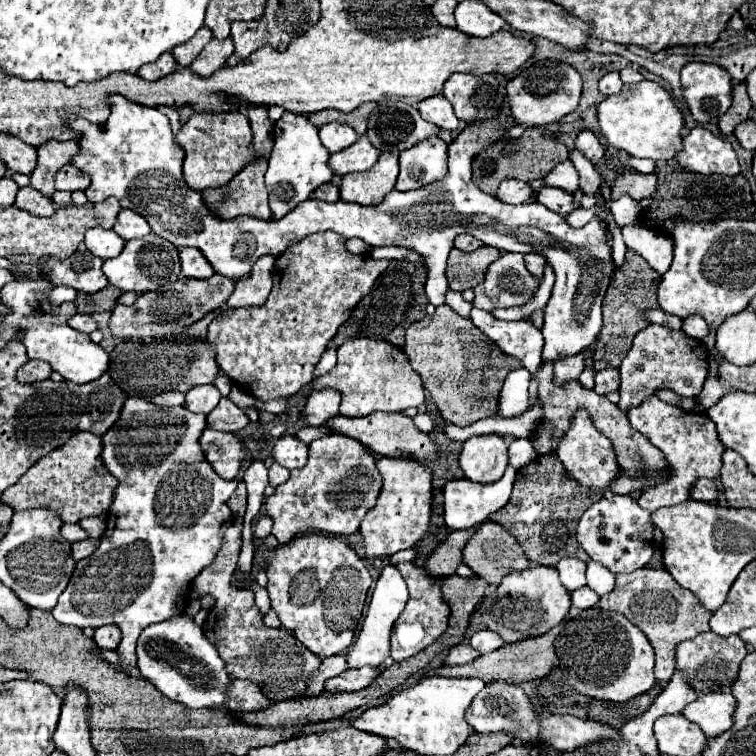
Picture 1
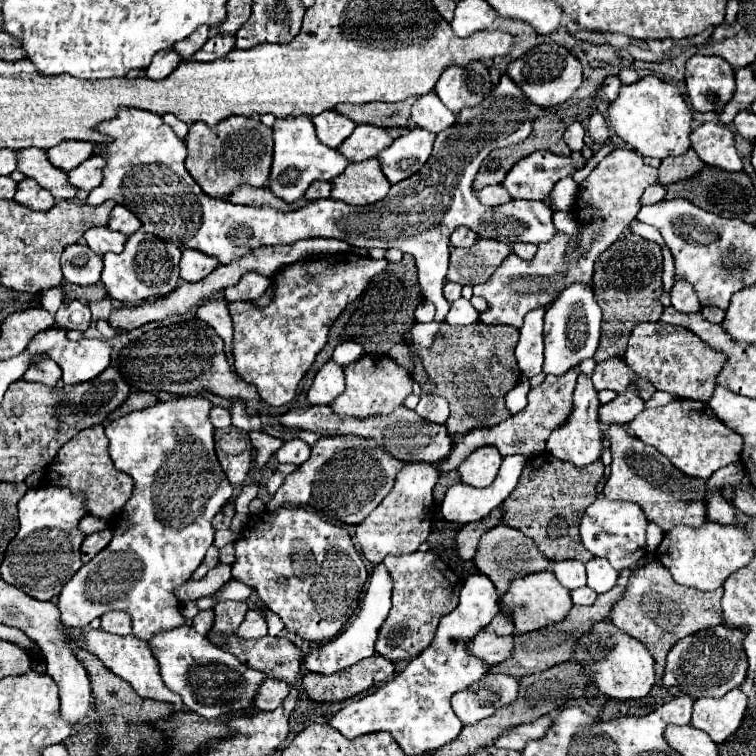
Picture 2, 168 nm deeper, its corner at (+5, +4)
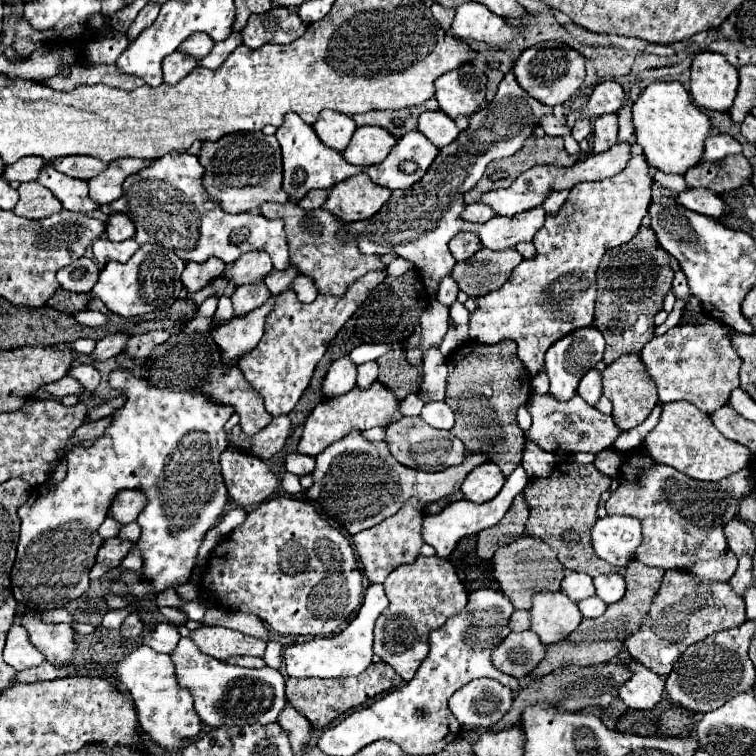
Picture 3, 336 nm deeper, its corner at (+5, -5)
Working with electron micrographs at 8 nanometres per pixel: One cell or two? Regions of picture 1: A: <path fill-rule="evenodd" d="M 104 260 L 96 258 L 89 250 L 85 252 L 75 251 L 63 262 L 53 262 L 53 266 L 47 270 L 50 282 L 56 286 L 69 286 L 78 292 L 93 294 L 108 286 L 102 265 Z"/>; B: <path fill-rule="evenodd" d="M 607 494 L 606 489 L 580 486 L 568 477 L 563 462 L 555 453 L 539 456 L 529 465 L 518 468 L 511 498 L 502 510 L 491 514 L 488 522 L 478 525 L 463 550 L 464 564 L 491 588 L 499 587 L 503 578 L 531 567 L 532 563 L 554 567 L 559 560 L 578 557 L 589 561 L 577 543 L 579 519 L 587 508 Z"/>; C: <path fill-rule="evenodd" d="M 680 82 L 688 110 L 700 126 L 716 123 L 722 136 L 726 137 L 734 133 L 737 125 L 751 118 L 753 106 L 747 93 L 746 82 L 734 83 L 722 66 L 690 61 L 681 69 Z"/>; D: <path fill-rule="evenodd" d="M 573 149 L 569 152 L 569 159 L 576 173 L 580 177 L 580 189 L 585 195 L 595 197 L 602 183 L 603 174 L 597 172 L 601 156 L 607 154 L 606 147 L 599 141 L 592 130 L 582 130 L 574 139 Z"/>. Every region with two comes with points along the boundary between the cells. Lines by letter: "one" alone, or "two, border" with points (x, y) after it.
A: one
B: two, border (489, 521), (492, 520), (499, 523), (509, 532), (525, 551), (526, 557), (532, 562)
C: two, border (734, 83), (730, 106), (720, 116), (717, 123)
D: two, border (575, 147), (586, 157), (597, 166)

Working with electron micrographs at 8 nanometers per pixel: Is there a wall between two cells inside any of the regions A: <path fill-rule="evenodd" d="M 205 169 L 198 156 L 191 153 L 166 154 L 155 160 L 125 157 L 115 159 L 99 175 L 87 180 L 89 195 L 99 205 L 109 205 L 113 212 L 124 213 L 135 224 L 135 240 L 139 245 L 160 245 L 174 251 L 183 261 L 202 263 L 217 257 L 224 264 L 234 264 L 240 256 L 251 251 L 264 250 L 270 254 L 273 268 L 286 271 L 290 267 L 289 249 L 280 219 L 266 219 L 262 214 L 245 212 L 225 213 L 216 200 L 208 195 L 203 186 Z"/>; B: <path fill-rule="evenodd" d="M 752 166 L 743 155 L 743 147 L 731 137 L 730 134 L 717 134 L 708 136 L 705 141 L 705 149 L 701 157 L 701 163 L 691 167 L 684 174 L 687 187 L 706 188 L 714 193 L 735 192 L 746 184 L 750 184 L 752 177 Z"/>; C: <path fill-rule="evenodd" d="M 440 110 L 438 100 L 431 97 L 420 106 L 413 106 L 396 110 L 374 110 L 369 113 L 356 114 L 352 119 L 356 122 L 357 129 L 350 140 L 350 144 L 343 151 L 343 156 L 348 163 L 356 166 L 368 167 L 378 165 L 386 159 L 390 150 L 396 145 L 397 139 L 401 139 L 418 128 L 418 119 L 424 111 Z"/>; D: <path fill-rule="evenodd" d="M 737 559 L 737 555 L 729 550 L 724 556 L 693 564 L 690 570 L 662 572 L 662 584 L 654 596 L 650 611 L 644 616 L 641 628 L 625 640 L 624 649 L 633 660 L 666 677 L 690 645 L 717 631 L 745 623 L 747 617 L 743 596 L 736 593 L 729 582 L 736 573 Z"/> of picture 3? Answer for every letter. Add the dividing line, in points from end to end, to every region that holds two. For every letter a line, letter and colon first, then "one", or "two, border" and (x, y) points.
A: two, border (153, 160), (150, 166), (131, 174), (123, 182), (122, 194), (111, 205)
B: two, border (742, 152), (727, 155), (717, 163), (706, 160), (701, 162)
C: two, border (357, 127), (364, 124), (382, 126), (396, 139)
D: two, border (689, 570), (697, 580), (728, 581)

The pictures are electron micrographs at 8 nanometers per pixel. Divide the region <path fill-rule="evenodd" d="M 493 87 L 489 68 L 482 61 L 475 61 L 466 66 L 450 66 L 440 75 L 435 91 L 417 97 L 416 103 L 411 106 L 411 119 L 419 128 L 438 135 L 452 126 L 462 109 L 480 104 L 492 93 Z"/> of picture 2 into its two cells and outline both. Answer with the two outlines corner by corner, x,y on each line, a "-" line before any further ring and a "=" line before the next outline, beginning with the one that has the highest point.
475,61
466,66
450,66
446,68
440,75
440,79
438,79
436,91
444,106
458,115
462,109
480,104
492,93
493,87
489,68
482,61
=
436,90
417,97
416,103
411,106
411,119
414,124
435,135
452,126
456,117
457,115
448,110
438,98

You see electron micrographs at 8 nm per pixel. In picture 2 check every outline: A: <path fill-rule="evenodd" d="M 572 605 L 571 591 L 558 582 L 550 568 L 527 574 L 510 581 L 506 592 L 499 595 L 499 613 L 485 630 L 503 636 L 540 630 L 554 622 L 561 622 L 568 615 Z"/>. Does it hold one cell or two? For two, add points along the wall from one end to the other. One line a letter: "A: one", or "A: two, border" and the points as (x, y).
A: two, border (498, 613), (505, 615), (512, 622), (515, 632)

